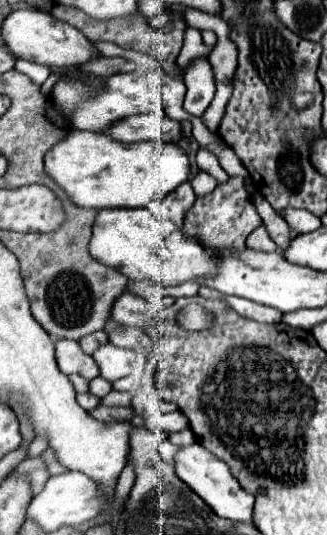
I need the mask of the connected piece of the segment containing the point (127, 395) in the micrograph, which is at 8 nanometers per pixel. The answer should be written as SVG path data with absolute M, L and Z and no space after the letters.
M112 390L106 398L102 398L102 404L104 406L130 406L130 402L132 402L132 396L134 396L134 392L116 392L116 390Z

